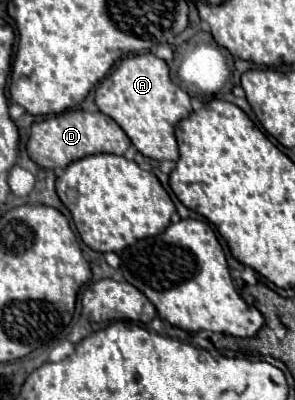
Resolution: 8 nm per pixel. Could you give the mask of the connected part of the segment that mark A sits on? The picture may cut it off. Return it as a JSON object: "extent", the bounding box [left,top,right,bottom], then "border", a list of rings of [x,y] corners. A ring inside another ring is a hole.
{"extent":[96,53,192,161],"border":[[[152,53],[130,55],[96,87],[98,109],[112,117],[130,137],[132,145],[146,157],[156,161],[178,161],[178,143],[174,127],[180,119],[192,113],[190,95],[170,79],[166,61]]]}

